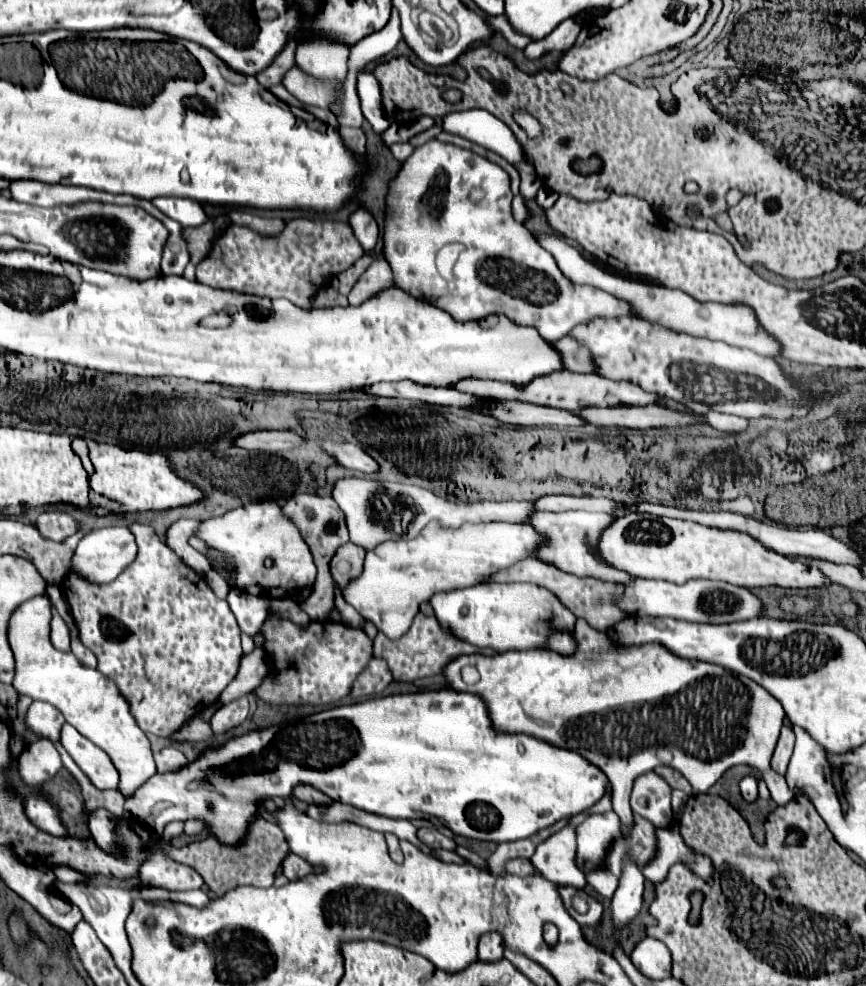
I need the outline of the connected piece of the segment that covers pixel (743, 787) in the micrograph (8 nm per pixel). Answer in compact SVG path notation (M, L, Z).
M744 777L740 781L740 791L742 791L742 797L752 803L756 797L758 797L758 785L756 785L756 779L754 777Z

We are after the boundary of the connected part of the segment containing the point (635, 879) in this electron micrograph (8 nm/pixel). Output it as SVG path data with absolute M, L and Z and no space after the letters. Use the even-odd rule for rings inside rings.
M632 857L622 859L622 875L612 897L612 917L616 927L624 927L630 917L636 917L643 904L644 875Z

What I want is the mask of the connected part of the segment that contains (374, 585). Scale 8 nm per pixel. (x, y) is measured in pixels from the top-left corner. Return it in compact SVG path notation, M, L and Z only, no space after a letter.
M432 521L414 539L386 541L384 545L378 545L376 549L368 551L360 577L352 579L342 593L346 603L350 603L364 619L372 621L380 633L384 633L390 639L400 639L412 625L412 619L418 613L418 605L430 601L434 593L478 585L482 577L492 575L498 569L510 567L516 561L530 559L530 551L538 545L538 533L532 527L518 523L468 523L460 529L444 529L438 521Z

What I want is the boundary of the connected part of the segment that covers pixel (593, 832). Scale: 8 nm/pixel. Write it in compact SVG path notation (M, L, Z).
M614 811L604 815L590 815L584 819L578 829L578 865L580 869L592 871L604 867L606 853L614 837L620 837L620 821Z

